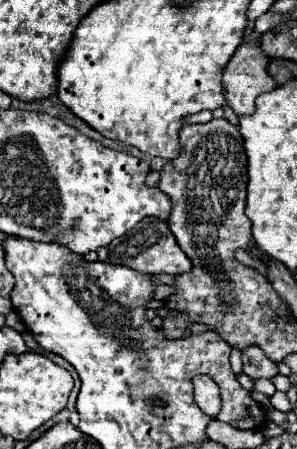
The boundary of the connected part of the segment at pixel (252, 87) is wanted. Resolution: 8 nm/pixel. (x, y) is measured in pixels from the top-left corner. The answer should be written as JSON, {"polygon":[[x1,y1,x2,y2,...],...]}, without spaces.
{"polygon":[[243,43,223,73,223,91,229,107,237,117,251,115,255,111,255,99,263,91,277,87,267,73,269,57,257,43]]}

